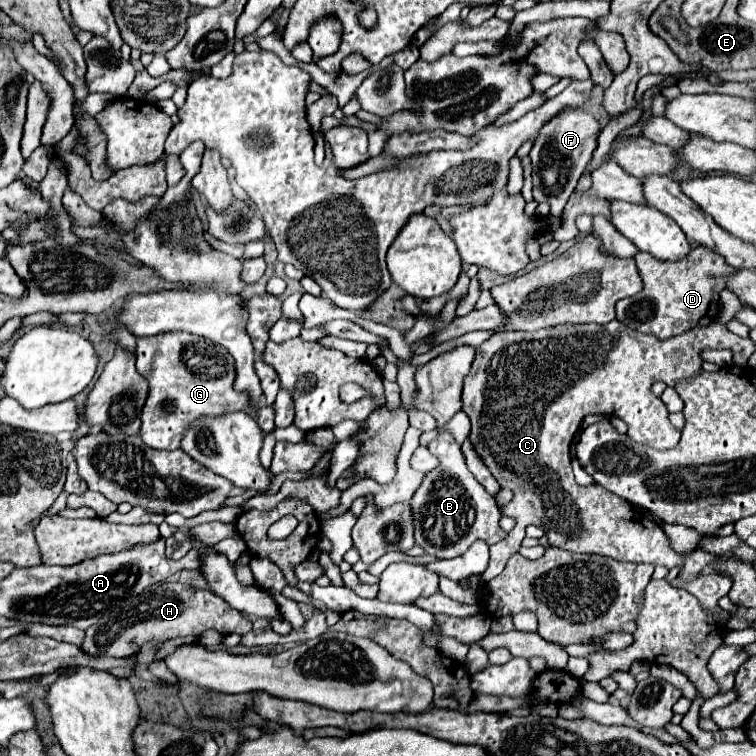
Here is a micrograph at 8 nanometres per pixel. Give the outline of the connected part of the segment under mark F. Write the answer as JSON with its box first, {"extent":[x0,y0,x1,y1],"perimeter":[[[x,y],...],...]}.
{"extent":[530,107,600,217],"perimeter":[[[566,107],[564,111],[560,111],[560,115],[552,117],[540,129],[534,141],[534,147],[530,151],[530,159],[534,165],[532,169],[534,199],[538,203],[542,201],[550,203],[550,213],[554,217],[562,217],[568,197],[576,189],[578,179],[582,177],[586,165],[592,161],[598,135],[600,135],[598,119],[592,113],[586,113],[582,109],[572,109],[572,107]]]}

